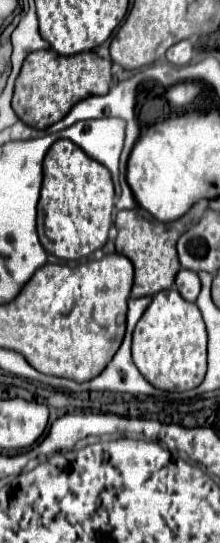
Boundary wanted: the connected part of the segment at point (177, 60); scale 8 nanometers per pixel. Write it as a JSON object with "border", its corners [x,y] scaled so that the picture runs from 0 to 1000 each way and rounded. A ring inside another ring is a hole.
{"border":[[[823,74],[823,77],[805,77],[795,85],[777,85],[759,92],[750,107],[759,107],[759,114],[777,114],[795,122],[832,122],[832,118],[850,118],[868,110],[868,96],[877,96],[868,77],[859,74]]]}

